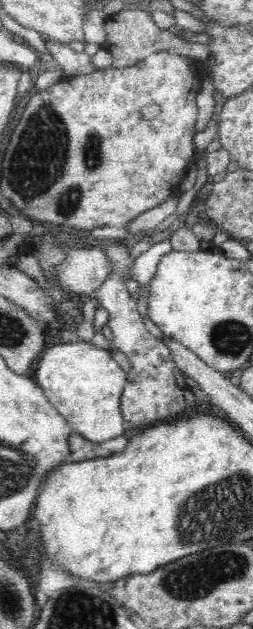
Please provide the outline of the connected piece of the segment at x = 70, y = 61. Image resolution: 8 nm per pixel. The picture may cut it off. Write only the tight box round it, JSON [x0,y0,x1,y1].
[46,41,97,78]

